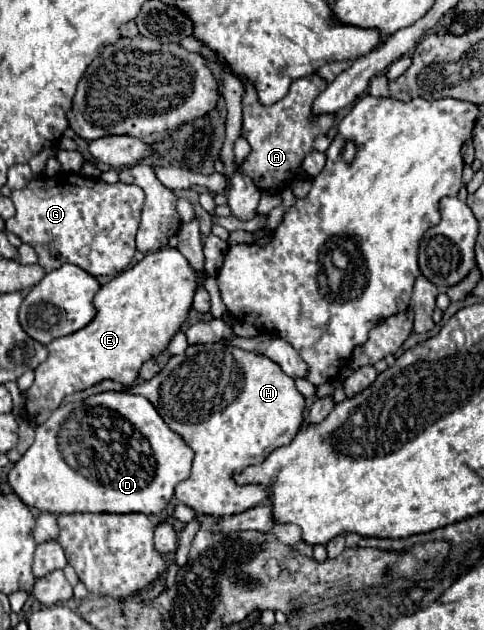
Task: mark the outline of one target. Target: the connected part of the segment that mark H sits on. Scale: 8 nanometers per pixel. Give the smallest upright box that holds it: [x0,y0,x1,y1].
[131,343,305,519]

